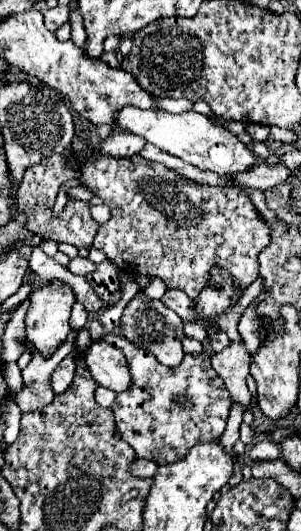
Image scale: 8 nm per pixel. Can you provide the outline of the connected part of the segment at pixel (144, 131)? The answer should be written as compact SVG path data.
M125 106L123 110L117 112L117 130L139 134L147 142L155 144L157 148L201 170L211 170L223 176L235 176L235 174L247 172L251 170L251 166L259 162L253 150L241 144L235 134L231 134L227 128L215 126L207 116L201 116L195 110L185 114L171 114L165 110L139 110L135 106Z

